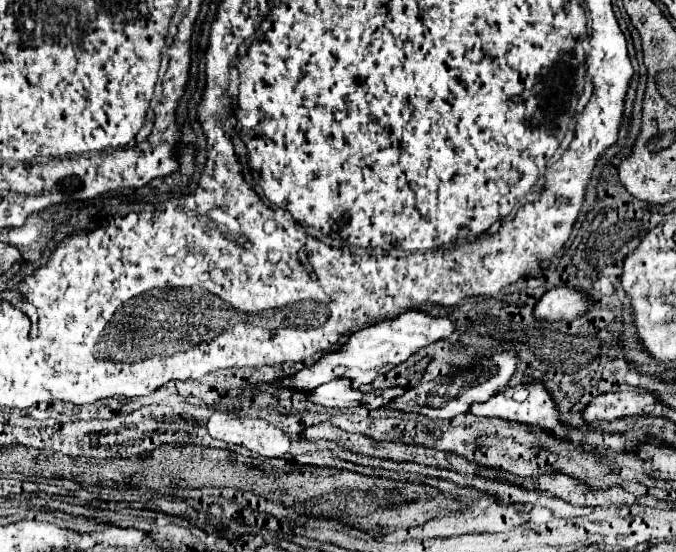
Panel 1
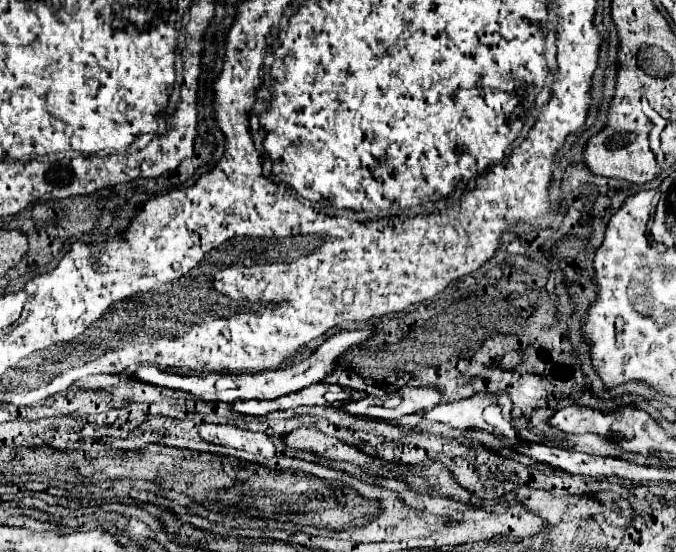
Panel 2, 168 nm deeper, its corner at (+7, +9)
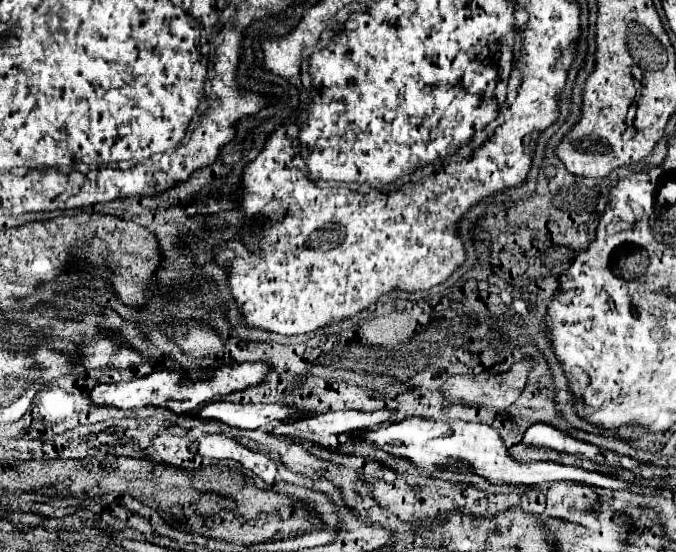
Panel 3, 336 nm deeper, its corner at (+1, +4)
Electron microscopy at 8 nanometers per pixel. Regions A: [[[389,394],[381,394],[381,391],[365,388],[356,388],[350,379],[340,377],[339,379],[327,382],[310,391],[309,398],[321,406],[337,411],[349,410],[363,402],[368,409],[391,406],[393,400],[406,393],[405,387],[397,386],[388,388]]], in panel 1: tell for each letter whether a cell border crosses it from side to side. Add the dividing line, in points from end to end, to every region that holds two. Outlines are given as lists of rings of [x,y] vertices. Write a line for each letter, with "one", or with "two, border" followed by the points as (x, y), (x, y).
A: one

